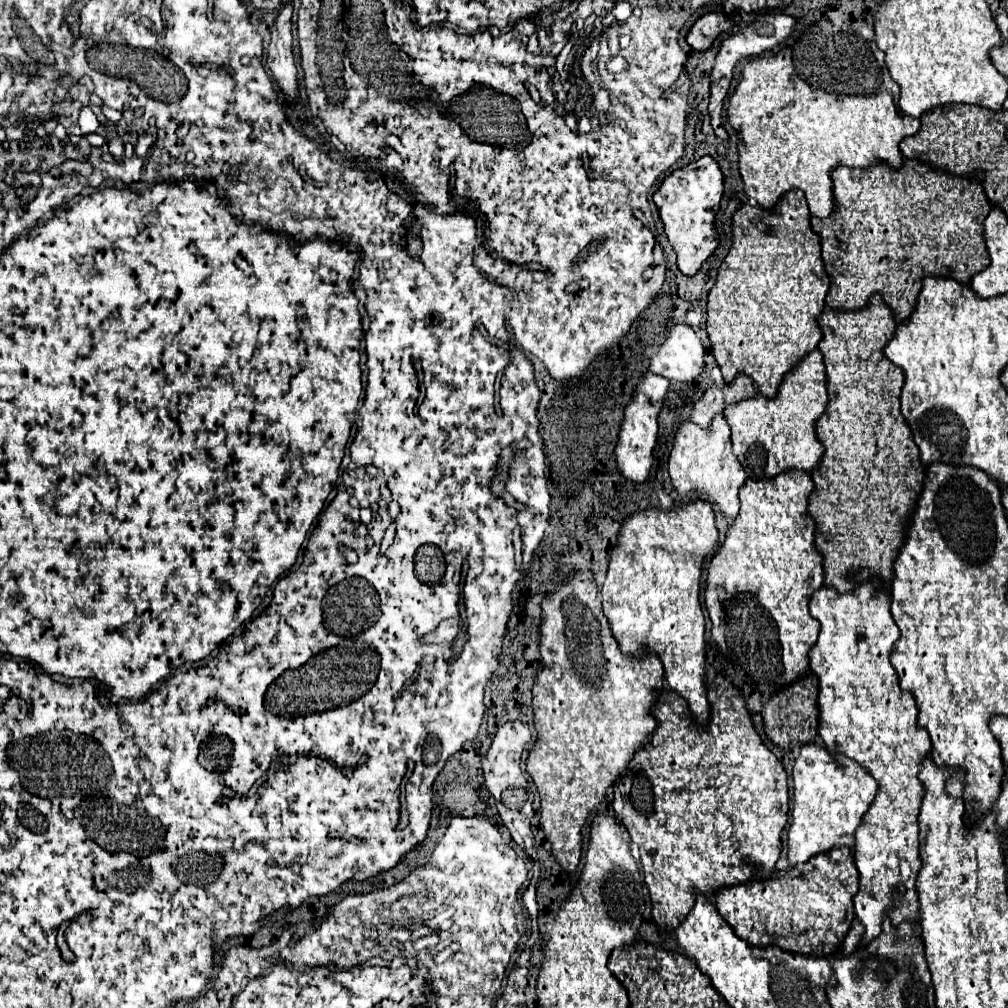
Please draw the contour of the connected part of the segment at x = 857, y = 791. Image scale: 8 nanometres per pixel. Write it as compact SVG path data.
M806 744L794 764L794 808L792 826L788 830L788 862L798 866L808 862L810 856L832 850L836 846L854 846L854 832L862 824L868 812L878 784L876 780L856 762L846 756L834 756L826 748Z

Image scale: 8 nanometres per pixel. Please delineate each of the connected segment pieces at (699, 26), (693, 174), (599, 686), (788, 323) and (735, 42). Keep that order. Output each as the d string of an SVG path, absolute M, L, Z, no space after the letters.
M710 12L700 16L694 26L690 28L686 42L694 48L694 50L710 50L712 42L726 30L732 28L732 22L726 18L726 14L722 12Z
M702 156L700 160L672 172L670 176L666 176L660 190L654 194L654 202L664 222L664 232L678 258L678 268L686 276L698 274L702 264L714 254L718 246L718 232L714 228L714 208L720 208L722 194L724 176L712 156Z
M590 572L574 574L568 584L558 586L552 592L552 596L544 598L544 602L542 602L542 616L544 616L544 622L542 622L542 628L540 628L540 632L542 632L542 640L540 640L540 654L542 654L542 658L540 660L542 660L544 668L538 672L536 686L532 688L532 692L534 692L534 700L532 700L532 704L534 704L534 726L536 726L536 732L538 732L538 740L536 740L536 744L532 746L532 750L528 754L526 772L532 776L534 786L538 790L538 796L542 800L542 806L540 806L540 826L542 826L546 838L552 844L552 854L556 856L560 866L568 874L572 874L578 868L580 858L582 858L582 826L584 826L584 822L588 820L592 810L596 810L596 806L602 804L602 800L606 798L608 788L612 788L614 782L626 772L632 756L638 752L638 748L648 744L650 734L656 730L656 720L652 716L652 704L656 702L654 692L664 688L664 670L662 670L662 662L656 660L654 654L646 654L644 658L636 658L634 660L634 658L628 658L628 656L624 656L620 652L620 646L618 646L618 642L614 640L614 636L610 632L610 624L608 624L606 616L602 614L602 604L598 600L598 588L596 588Z
M790 190L772 208L750 204L738 208L732 218L732 226L732 248L720 266L714 288L708 294L706 330L712 344L712 354L722 370L726 384L744 372L756 384L762 396L776 398L782 376L790 374L800 358L816 348L822 340L818 316L824 310L830 278L820 256L820 236L812 232L808 204L804 200L804 192L800 190Z
M770 14L770 16L762 16L758 18L754 24L750 24L746 30L742 30L740 34L734 34L734 36L728 36L724 42L722 42L722 48L716 56L716 66L712 70L712 84L710 84L710 106L708 106L708 112L710 112L710 118L712 118L712 128L716 132L718 138L728 138L728 132L722 128L722 106L724 106L724 98L728 94L728 88L730 88L730 82L732 82L732 72L734 72L734 66L744 60L744 58L750 58L750 56L760 56L762 52L768 52L776 46L780 46L790 34L792 34L792 28L796 28L796 18L792 16L786 16L786 14Z

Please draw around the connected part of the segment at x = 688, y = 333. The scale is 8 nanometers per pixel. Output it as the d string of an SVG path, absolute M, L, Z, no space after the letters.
M686 324L676 326L650 362L650 372L670 382L694 382L704 372L704 346Z

